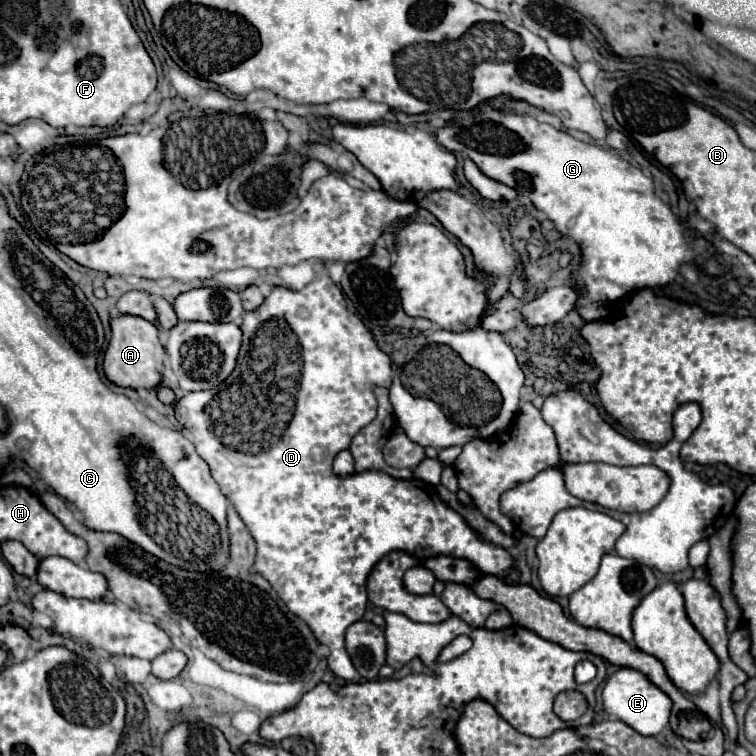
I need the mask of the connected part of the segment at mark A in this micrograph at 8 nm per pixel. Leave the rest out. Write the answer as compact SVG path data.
M119 315L111 319L111 341L103 357L103 371L111 383L131 389L151 389L161 383L159 369L163 369L163 357L165 349L159 343L159 331L153 323L135 315Z

